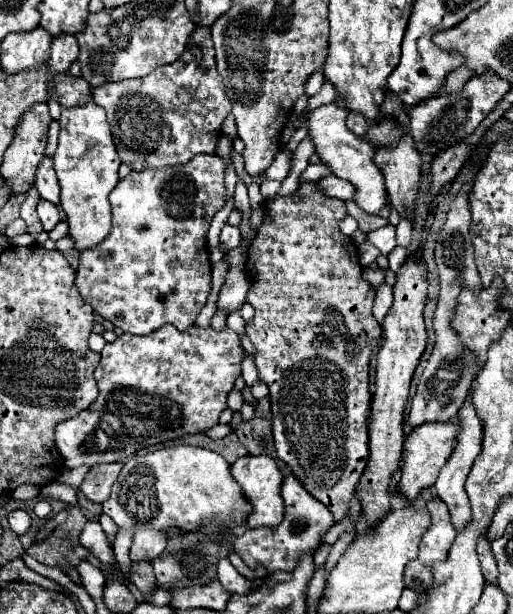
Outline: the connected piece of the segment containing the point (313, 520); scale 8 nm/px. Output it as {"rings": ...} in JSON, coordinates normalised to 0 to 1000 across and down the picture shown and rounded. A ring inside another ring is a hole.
{"rings":[[[575,774],[556,777],[552,793],[552,816],[556,819],[556,842],[540,858],[501,858],[481,862],[474,871],[458,875],[454,897],[485,920],[485,923],[513,923],[520,930],[520,940],[540,930],[571,930],[587,910],[587,904],[614,897],[630,888],[630,871],[649,858],[653,845],[649,836],[626,816],[618,816],[591,790],[579,783]]]}

